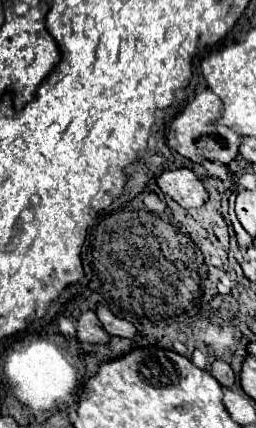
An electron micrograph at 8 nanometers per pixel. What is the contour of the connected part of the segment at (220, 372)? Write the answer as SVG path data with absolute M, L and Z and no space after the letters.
M216 359L212 363L212 371L210 371L216 381L222 385L222 387L232 387L234 385L234 373L230 369L230 365L224 361L224 359Z

